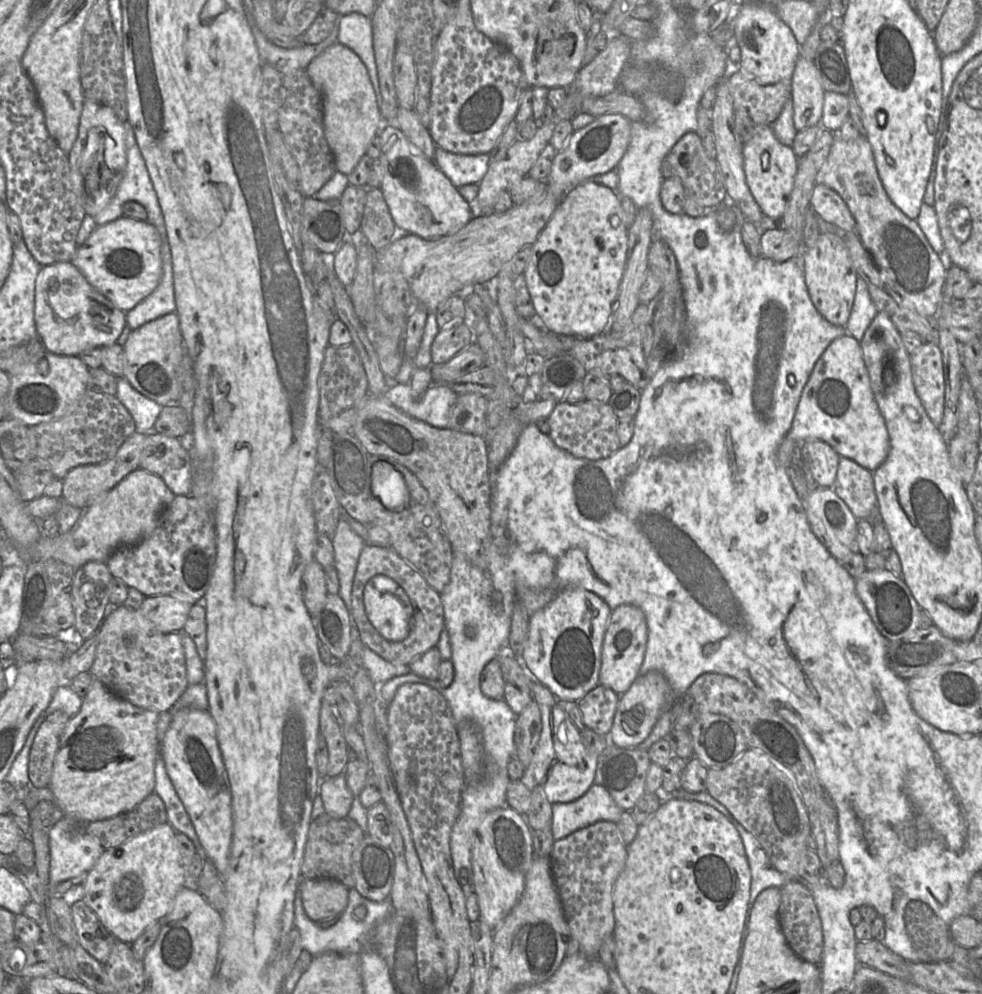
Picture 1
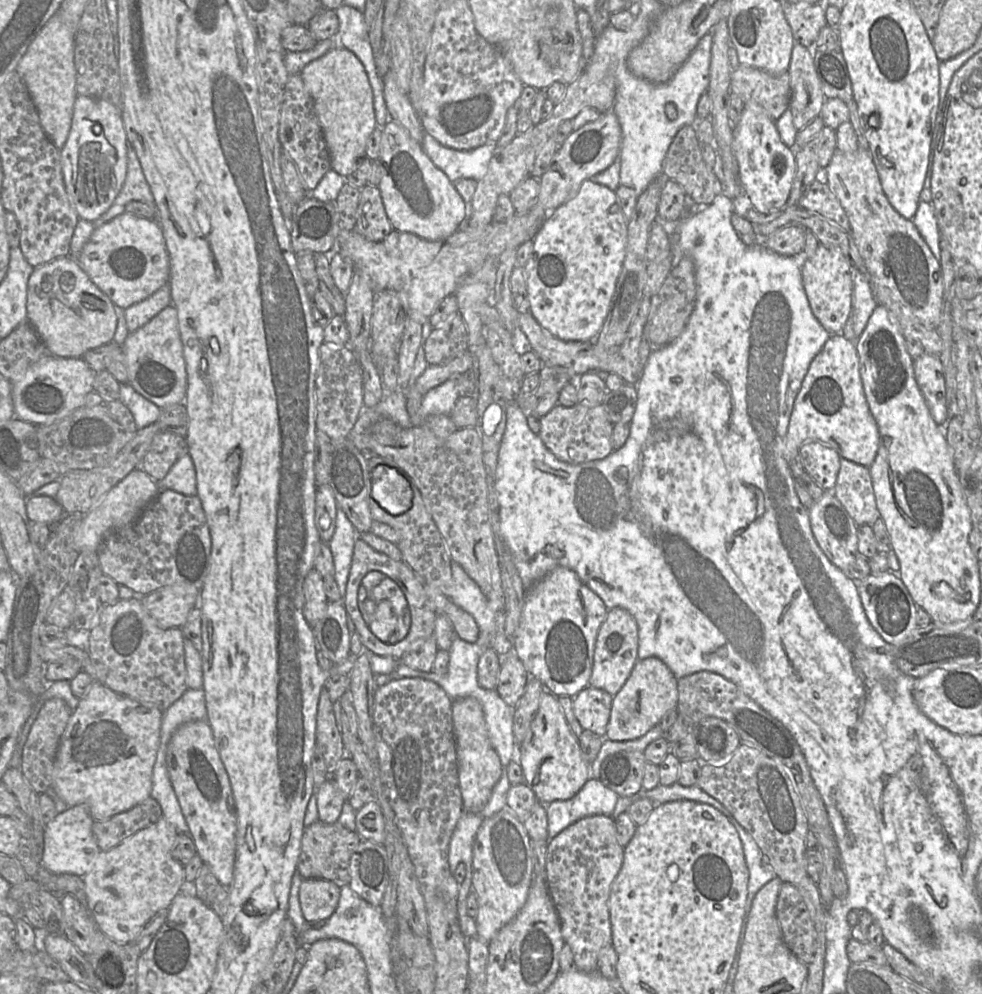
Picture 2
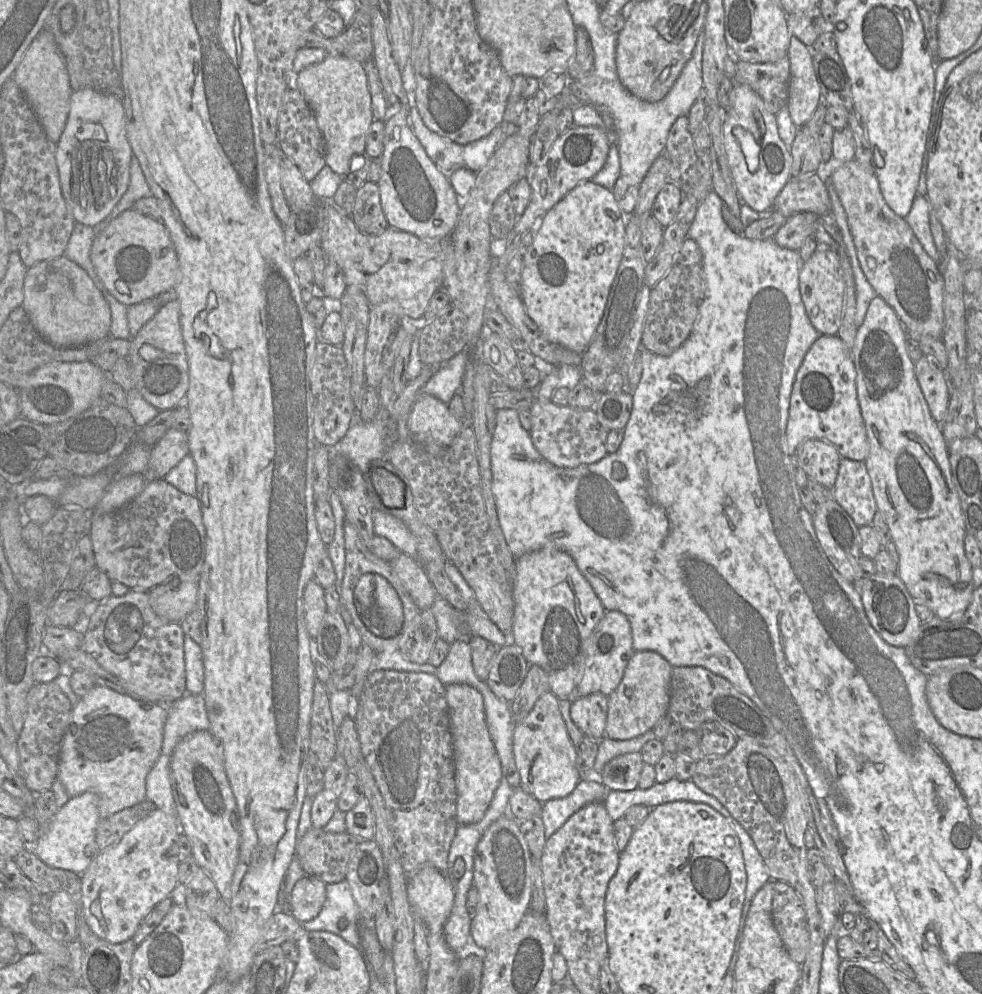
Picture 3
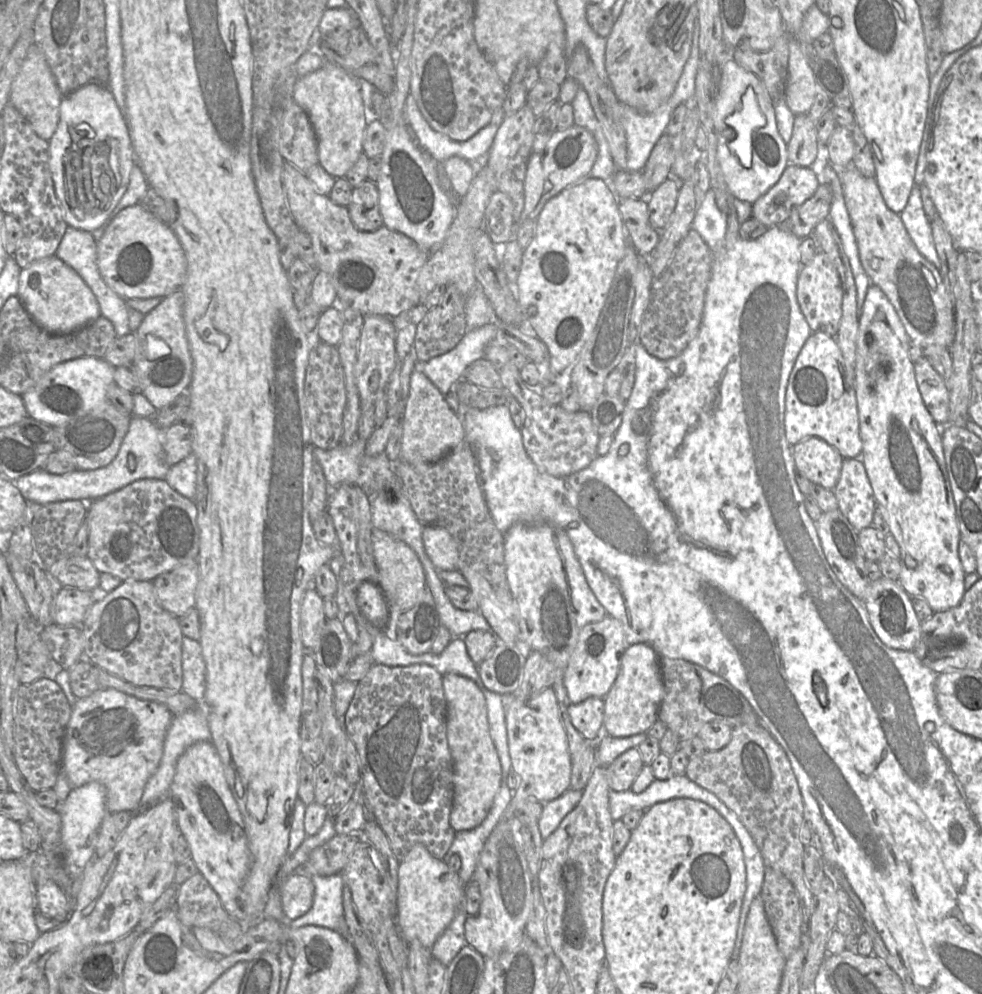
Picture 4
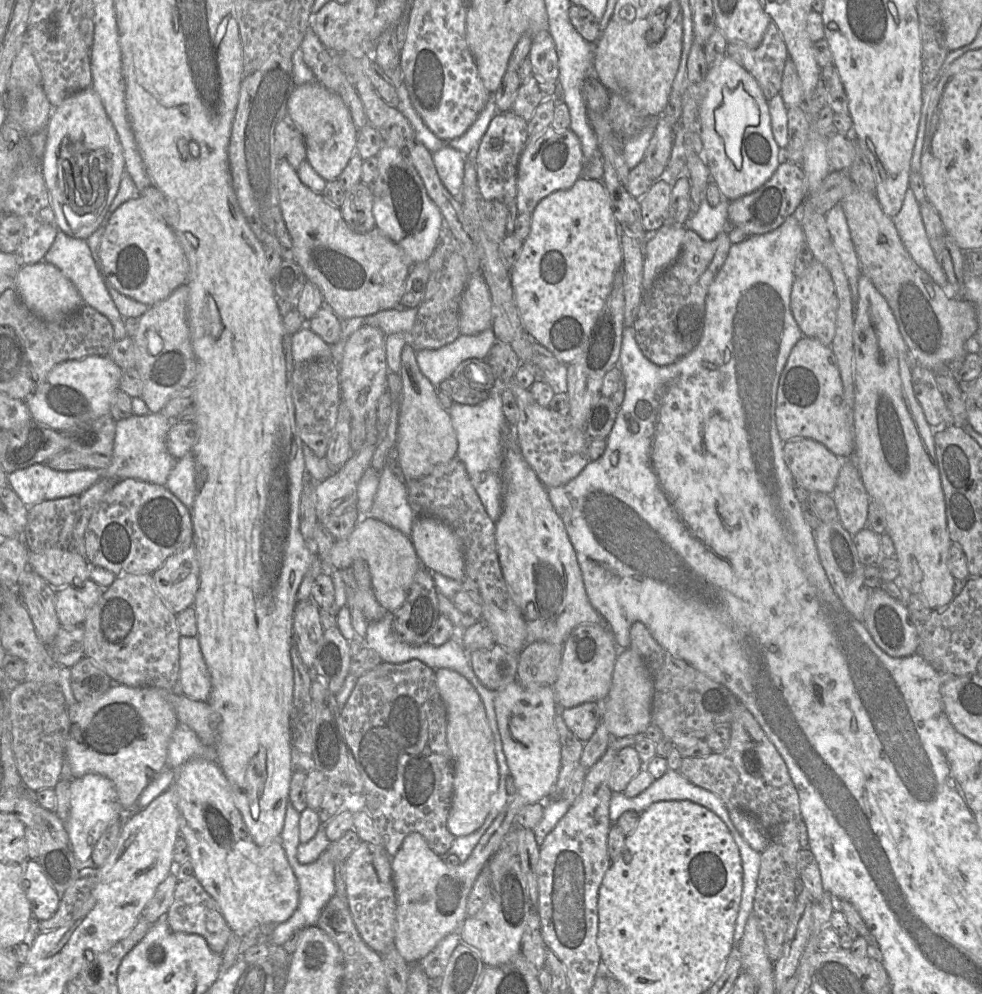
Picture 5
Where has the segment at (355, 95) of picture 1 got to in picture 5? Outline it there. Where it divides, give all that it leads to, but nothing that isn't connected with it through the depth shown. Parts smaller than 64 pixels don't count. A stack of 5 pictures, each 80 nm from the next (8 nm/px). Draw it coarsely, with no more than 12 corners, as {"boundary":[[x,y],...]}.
{"boundary":[[314,80],[287,114],[307,162],[338,180],[359,133],[342,98]]}

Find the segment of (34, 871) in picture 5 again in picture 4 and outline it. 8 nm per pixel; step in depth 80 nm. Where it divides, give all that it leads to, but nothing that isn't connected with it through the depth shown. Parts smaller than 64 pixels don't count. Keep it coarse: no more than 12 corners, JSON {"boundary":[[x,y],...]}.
{"boundary":[[35,883],[36,909],[66,922],[73,902],[57,884]]}

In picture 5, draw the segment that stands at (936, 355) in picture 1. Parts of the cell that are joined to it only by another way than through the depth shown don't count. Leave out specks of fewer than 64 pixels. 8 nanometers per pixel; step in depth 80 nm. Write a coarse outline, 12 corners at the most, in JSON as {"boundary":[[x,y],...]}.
{"boundary":[[912,369],[912,386],[934,428],[953,424],[934,372]]}

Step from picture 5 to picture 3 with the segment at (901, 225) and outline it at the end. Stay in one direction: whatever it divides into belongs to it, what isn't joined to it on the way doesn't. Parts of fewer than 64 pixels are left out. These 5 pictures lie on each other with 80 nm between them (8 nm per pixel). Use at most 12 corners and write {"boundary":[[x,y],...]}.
{"boundary":[[916,195],[904,218],[925,252],[939,263],[929,224],[930,202]]}

